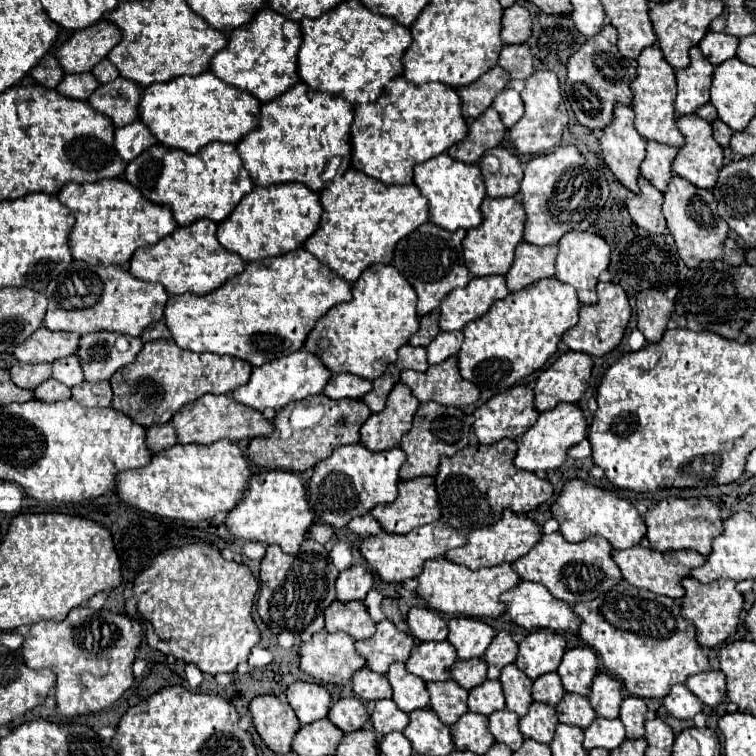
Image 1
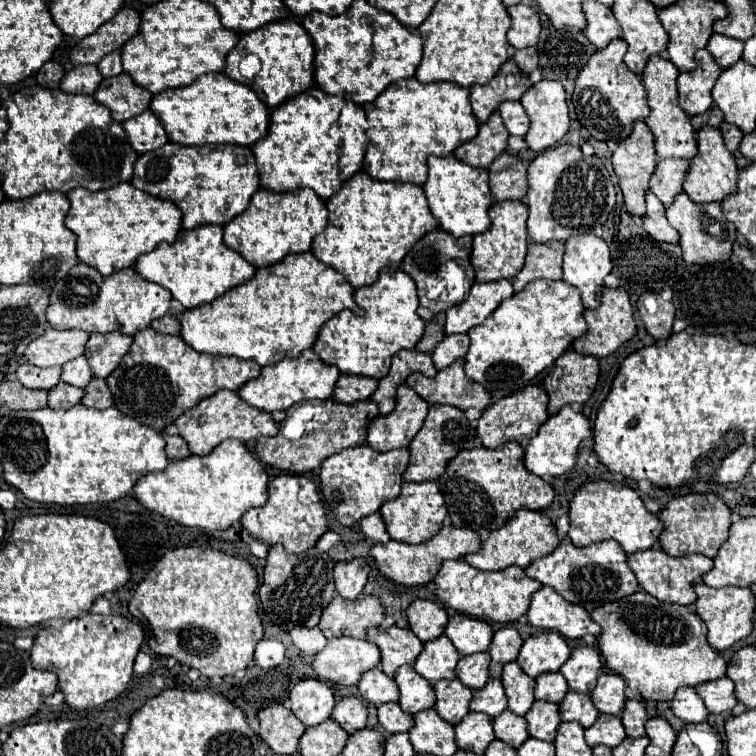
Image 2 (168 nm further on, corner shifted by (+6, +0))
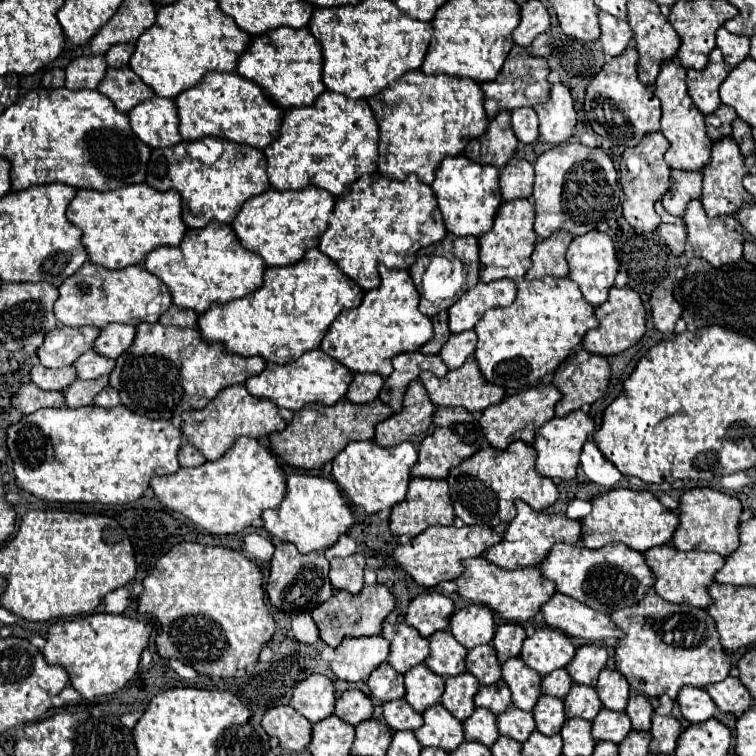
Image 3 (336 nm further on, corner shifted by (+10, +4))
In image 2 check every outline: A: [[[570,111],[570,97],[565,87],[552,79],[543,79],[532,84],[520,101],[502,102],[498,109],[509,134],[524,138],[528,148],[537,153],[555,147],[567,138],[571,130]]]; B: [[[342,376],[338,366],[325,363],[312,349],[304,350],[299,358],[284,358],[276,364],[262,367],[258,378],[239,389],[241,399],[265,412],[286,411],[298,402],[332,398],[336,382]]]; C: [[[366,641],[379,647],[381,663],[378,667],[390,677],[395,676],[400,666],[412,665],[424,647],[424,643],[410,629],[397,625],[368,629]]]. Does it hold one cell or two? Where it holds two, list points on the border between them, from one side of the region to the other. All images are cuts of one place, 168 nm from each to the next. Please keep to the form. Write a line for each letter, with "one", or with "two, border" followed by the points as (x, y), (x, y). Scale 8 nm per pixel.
A: two, border (520, 101), (529, 119), (529, 127), (524, 138)
B: one
C: one

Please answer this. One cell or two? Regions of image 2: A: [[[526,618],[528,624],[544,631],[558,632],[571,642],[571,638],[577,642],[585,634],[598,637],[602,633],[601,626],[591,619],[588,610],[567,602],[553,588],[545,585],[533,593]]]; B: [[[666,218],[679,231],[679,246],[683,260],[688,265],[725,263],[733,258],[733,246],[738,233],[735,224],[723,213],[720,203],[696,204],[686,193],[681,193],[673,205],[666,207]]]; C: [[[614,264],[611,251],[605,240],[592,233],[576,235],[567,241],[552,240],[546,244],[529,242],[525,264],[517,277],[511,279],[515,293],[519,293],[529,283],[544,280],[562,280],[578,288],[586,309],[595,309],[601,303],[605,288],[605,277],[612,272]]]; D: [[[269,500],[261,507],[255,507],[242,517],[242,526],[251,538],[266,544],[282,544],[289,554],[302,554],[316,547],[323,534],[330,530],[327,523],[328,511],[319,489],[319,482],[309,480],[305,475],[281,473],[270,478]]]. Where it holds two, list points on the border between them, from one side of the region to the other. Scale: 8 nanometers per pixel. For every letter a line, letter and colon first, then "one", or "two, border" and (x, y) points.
A: one
B: one
C: two, border (564, 241), (564, 252), (561, 261), (562, 278)
D: one

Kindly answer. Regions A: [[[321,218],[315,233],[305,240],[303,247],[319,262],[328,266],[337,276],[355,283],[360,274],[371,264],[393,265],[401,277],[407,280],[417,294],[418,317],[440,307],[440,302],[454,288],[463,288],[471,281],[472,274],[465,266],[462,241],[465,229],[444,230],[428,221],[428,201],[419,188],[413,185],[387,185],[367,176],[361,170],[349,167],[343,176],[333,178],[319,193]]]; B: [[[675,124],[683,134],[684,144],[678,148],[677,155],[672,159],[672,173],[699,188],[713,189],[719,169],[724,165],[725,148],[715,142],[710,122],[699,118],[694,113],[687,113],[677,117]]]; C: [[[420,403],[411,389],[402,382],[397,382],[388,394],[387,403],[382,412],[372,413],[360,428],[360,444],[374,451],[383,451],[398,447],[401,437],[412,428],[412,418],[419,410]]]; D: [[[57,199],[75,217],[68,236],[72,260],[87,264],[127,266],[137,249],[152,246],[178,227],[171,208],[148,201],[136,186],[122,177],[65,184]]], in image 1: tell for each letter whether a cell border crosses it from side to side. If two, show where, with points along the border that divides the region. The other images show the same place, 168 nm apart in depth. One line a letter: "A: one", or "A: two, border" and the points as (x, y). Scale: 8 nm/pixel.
A: two, border (427, 221), (421, 223), (395, 244), (391, 258), (392, 264)
B: one
C: one
D: one

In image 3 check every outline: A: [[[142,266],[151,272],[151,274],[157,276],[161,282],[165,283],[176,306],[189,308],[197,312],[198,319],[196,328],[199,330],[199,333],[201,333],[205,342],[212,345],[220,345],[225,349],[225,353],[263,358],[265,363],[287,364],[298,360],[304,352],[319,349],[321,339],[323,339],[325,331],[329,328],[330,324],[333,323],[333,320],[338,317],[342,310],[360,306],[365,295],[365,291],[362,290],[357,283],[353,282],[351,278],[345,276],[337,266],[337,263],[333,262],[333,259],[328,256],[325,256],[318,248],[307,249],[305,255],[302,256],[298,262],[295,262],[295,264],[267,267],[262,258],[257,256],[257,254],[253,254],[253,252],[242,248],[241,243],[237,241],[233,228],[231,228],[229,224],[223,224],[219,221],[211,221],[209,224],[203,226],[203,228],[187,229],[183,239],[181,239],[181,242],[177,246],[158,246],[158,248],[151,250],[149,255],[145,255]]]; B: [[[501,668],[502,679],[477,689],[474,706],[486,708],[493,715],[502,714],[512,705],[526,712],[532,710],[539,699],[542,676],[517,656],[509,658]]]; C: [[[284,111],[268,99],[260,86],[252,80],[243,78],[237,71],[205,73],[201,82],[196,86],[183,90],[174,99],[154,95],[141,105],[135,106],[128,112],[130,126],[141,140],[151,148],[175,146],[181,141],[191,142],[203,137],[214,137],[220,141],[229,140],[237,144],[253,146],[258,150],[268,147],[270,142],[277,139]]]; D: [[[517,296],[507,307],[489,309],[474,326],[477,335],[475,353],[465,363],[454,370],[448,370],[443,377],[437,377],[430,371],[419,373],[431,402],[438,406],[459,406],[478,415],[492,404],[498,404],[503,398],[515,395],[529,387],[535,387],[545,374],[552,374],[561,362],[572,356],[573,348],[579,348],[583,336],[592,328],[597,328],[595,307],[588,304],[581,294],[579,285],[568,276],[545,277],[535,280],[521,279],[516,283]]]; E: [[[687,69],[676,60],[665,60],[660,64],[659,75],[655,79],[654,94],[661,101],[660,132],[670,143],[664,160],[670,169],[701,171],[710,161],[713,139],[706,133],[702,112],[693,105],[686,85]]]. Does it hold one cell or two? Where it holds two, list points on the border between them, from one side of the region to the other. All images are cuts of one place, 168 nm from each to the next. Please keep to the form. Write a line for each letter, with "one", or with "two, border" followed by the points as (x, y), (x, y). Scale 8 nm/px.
A: two, border (268, 267), (262, 273), (261, 284), (254, 290), (228, 301), (215, 301), (198, 315)
B: two, border (502, 678), (510, 691), (512, 704)
C: two, border (174, 99), (177, 129), (182, 140)
D: two, border (474, 355), (473, 357), (480, 369), (480, 373), (488, 381), (498, 385), (505, 395)
E: one

